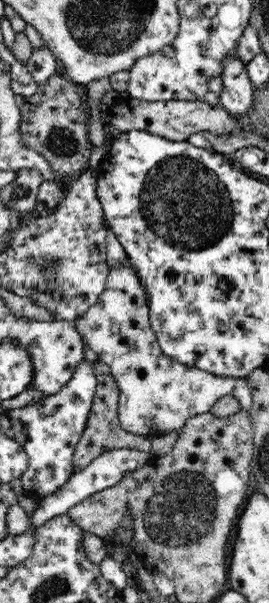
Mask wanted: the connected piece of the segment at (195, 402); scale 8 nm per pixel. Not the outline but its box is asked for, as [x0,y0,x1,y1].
[74,259,253,436]

